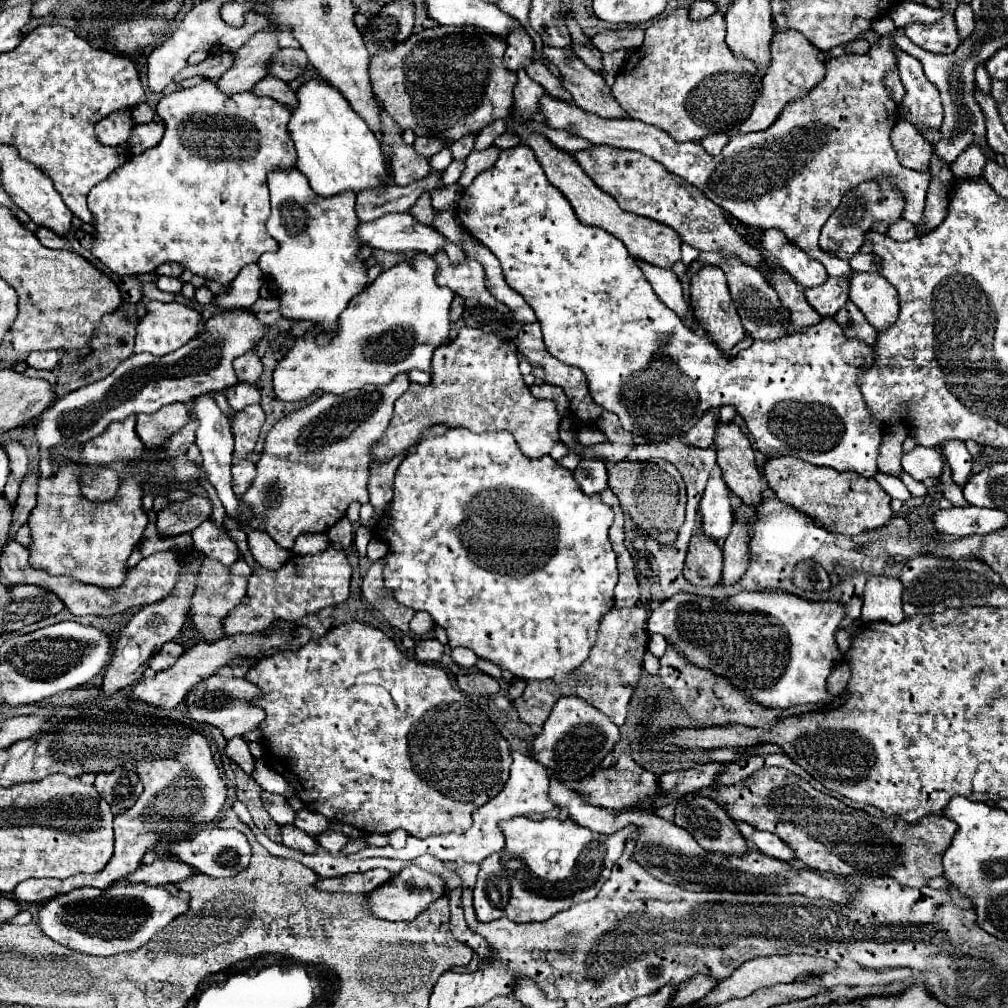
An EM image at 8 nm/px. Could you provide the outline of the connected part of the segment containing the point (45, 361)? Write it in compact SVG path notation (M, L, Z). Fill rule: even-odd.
M55 350L51 352L33 352L27 356L27 366L37 370L53 370L59 364L59 354Z

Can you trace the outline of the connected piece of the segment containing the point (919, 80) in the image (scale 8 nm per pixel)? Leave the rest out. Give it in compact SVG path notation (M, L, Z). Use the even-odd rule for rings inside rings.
M895 48L899 74L905 86L905 98L901 106L905 108L907 120L919 128L919 132L927 128L941 126L941 100L939 90L925 78L921 72L921 62L903 50Z

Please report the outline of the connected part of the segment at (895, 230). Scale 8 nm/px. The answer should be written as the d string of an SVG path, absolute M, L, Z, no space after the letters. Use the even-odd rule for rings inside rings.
M899 220L899 222L895 222L893 226L889 226L889 236L893 238L893 240L899 240L899 242L903 242L903 240L913 240L915 236L917 236L917 228L913 226L913 224L909 224L907 220Z

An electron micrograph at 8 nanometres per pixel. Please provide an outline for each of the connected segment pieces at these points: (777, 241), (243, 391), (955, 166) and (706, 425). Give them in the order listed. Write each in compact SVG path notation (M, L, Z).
M765 230L761 236L761 246L767 250L769 258L777 262L777 266L789 272L791 278L805 288L821 286L829 278L825 266L819 260L813 260L805 252L797 250L797 246L789 242L781 230Z
M235 384L233 388L229 388L227 390L227 402L229 402L229 406L237 412L237 410L241 410L243 406L249 406L249 404L259 404L259 400L261 400L261 394L259 394L259 390L257 388L253 388L253 386L249 386L249 384Z
M969 144L965 152L957 156L957 160L951 164L951 172L957 178L979 178L983 174L983 168L987 164L987 154L979 144Z
M705 412L701 420L687 432L685 440L697 448L709 448L713 446L715 438L715 428L717 428L717 416L713 412Z

